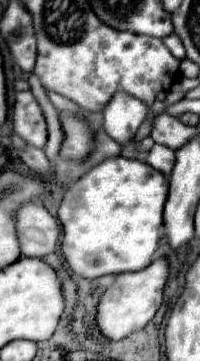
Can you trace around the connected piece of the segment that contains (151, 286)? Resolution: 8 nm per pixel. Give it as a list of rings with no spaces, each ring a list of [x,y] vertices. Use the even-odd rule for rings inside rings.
[[[157,258],[155,262],[151,262],[147,268],[139,270],[139,272],[119,274],[115,284],[101,294],[99,304],[97,304],[95,324],[97,324],[97,330],[101,332],[101,336],[115,342],[115,340],[127,338],[135,330],[145,328],[151,322],[151,318],[155,316],[157,308],[161,306],[163,286],[167,282],[167,276],[169,276],[169,268],[167,268],[165,258]]]

